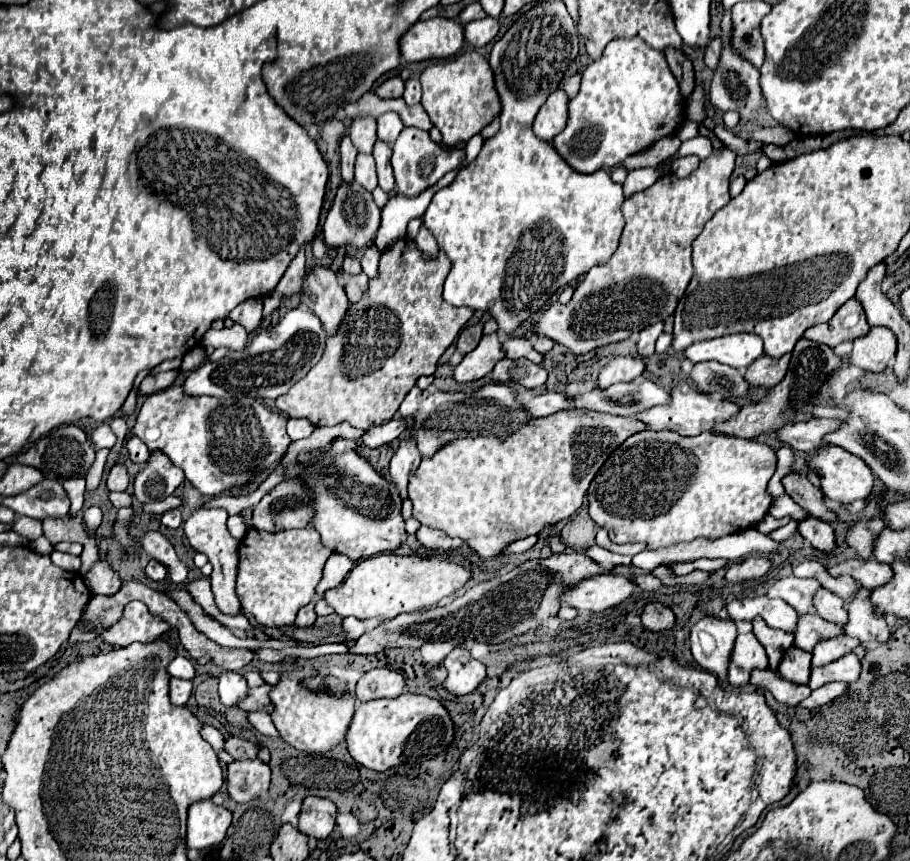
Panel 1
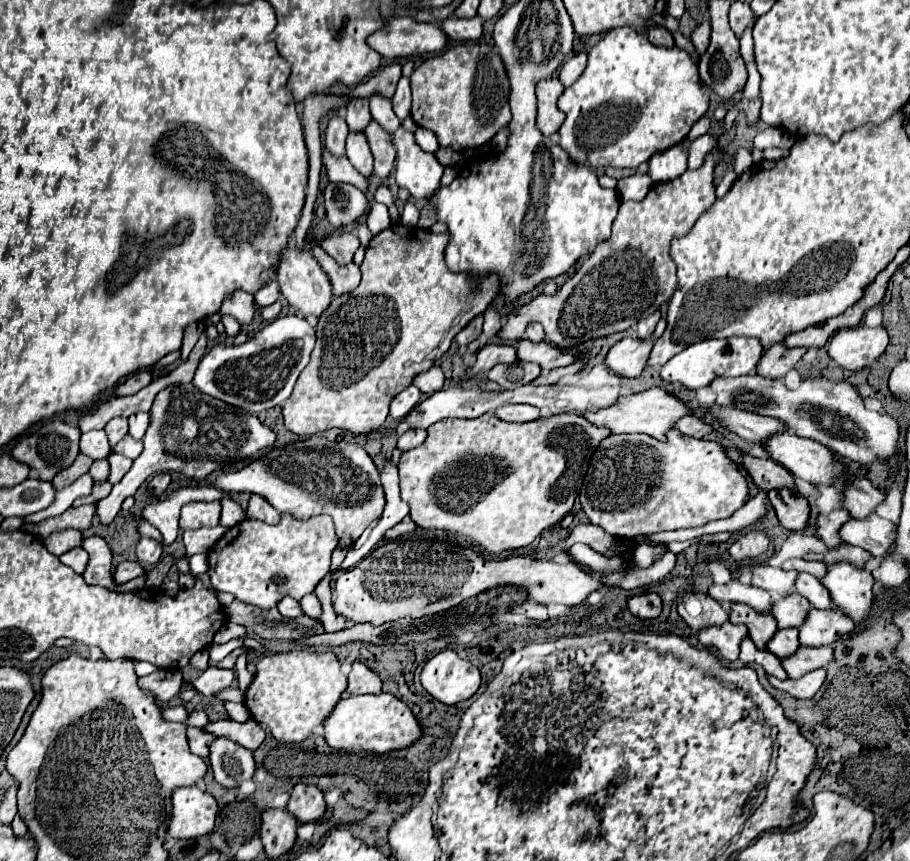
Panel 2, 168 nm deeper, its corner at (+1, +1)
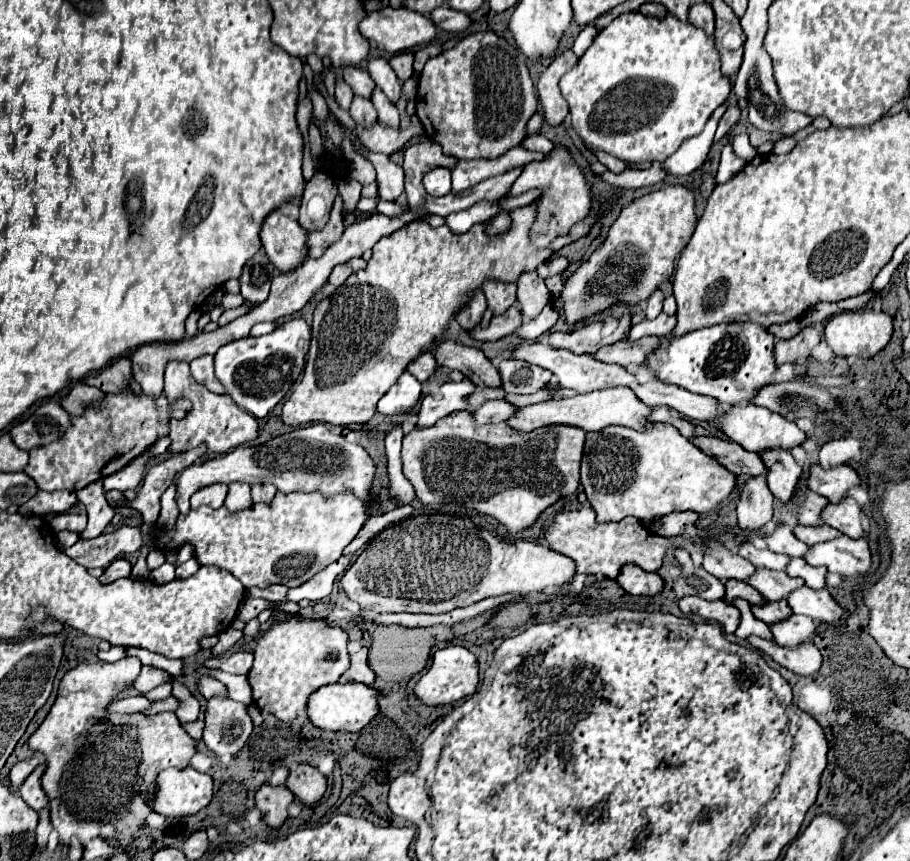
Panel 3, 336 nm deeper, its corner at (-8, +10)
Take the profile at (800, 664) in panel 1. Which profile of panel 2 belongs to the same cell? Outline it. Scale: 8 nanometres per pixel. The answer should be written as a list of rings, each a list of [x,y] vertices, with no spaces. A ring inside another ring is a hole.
[[[779,629],[777,637],[773,637],[773,641],[769,641],[769,647],[767,647],[767,651],[777,655],[779,659],[791,657],[793,653],[797,653],[797,649],[799,649],[799,631],[797,629]]]

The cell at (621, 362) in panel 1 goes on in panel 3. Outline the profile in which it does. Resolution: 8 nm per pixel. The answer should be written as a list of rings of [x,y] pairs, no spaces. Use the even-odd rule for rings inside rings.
[[[662,312],[654,320],[642,320],[640,324],[634,324],[628,340],[640,340],[644,336],[664,336],[672,332],[674,326],[676,326],[676,316],[668,316]]]

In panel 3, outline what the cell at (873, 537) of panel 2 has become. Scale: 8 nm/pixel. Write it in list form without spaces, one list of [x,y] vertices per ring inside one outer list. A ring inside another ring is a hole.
[[[844,496],[838,504],[826,504],[820,520],[850,538],[864,536],[864,528],[860,524],[860,506],[850,496]]]

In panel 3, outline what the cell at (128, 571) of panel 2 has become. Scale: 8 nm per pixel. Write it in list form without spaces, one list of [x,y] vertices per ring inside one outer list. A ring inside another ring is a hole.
[[[116,558],[116,560],[104,570],[104,574],[102,574],[98,580],[100,580],[100,584],[110,584],[110,582],[114,582],[114,580],[118,580],[118,578],[128,578],[130,572],[132,572],[130,562],[128,562],[128,560],[122,560],[122,558]]]

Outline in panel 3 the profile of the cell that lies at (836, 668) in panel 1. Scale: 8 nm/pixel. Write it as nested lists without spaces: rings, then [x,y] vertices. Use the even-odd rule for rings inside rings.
[[[790,614],[788,618],[774,622],[770,632],[778,644],[798,644],[798,640],[808,640],[816,632],[816,624],[808,616]]]

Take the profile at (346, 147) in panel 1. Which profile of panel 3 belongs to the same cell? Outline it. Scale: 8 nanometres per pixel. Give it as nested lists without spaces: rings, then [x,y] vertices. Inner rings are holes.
[[[336,80],[336,90],[334,90],[334,96],[336,96],[336,102],[340,104],[340,108],[348,110],[348,108],[350,108],[350,100],[352,100],[354,92],[350,90],[350,86],[348,86],[344,80]]]

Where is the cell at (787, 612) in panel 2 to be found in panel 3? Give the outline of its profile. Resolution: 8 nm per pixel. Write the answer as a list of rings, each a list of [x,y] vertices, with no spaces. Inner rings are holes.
[[[756,568],[756,572],[748,578],[748,584],[754,586],[766,600],[782,600],[794,588],[804,586],[804,580],[790,578],[786,572],[774,572],[768,568]]]

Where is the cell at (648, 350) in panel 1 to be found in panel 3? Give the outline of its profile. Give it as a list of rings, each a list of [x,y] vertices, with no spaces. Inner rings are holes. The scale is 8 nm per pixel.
[[[654,290],[652,296],[648,298],[648,306],[646,306],[646,318],[656,318],[662,312],[662,302],[664,302],[664,294],[662,290]]]

